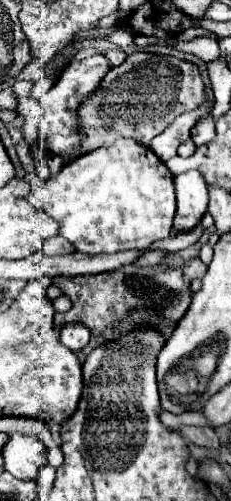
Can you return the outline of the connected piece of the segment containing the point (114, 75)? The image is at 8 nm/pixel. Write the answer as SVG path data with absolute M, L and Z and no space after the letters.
M135 52L121 66L111 68L107 78L115 84L101 84L79 110L87 150L109 146L115 138L135 138L149 146L179 114L195 110L205 100L205 84L197 66L173 56Z

